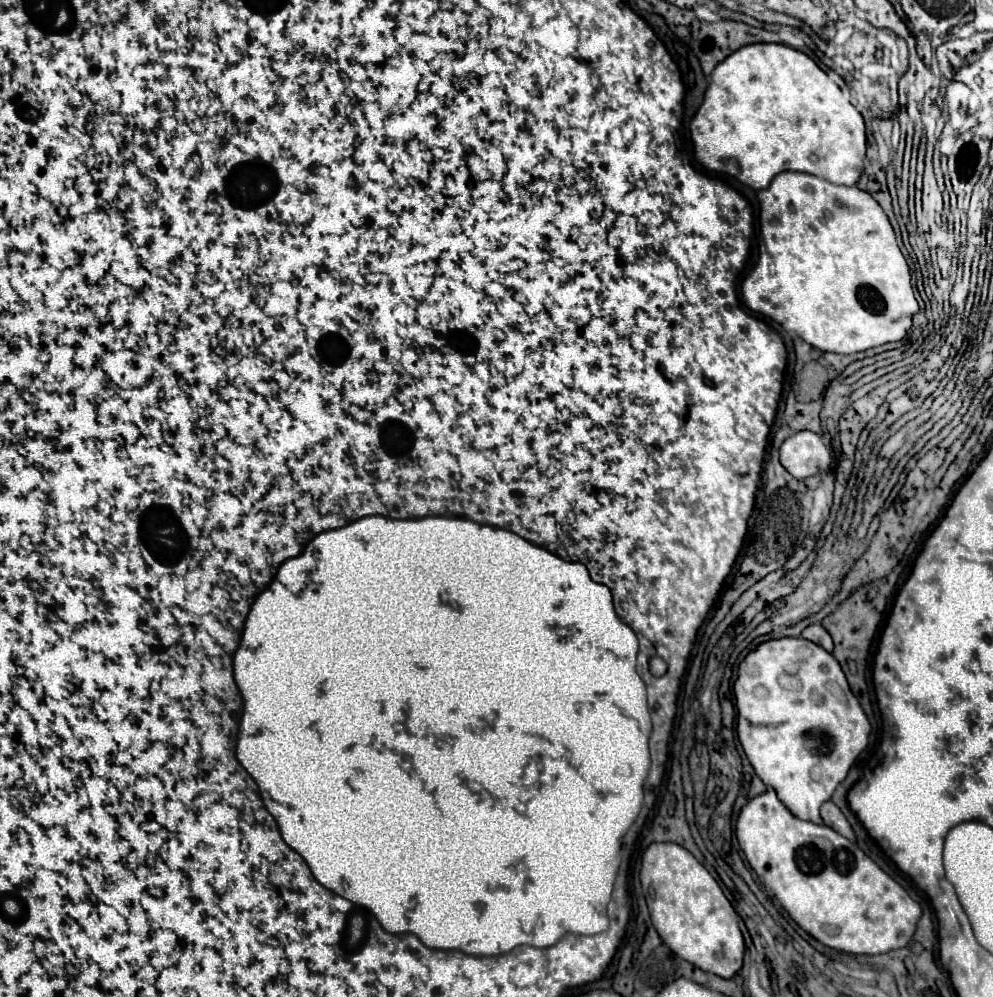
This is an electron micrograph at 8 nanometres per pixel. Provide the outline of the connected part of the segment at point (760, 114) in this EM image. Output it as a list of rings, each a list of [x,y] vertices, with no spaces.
[[[749,44],[727,56],[713,70],[703,104],[689,130],[701,166],[729,174],[753,190],[767,188],[777,174],[787,170],[813,174],[843,186],[855,186],[863,174],[867,138],[861,114],[809,56],[783,44]]]

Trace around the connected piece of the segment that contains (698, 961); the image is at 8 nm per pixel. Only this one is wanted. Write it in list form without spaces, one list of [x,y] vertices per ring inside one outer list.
[[[653,842],[643,854],[641,886],[643,886],[643,894],[645,894],[649,914],[651,914],[657,934],[661,936],[665,946],[669,946],[679,958],[721,978],[733,978],[741,970],[745,942],[739,929],[740,917],[729,904],[729,900],[725,898],[715,878],[697,862],[697,858],[689,850],[671,842]]]

